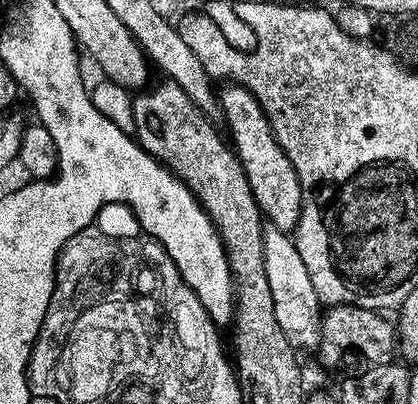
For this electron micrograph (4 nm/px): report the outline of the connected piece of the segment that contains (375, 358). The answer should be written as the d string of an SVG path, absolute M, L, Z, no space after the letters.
M337 305L327 307L322 312L320 321L319 343L317 354L319 353L319 363L323 367L339 367L346 357L347 351L352 351L355 355L360 355L364 359L364 364L376 367L392 362L397 355L397 327L391 323L378 311L370 311L364 307L354 307L353 305Z

